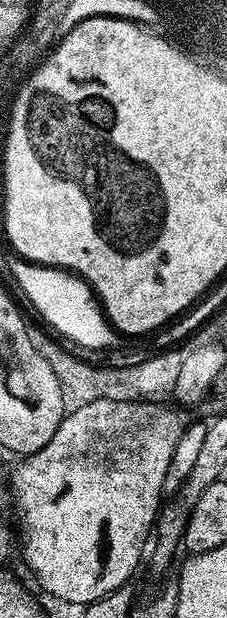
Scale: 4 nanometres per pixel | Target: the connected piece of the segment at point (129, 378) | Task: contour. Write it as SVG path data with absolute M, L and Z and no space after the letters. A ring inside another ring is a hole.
M34 324L27 325L26 335L32 343L32 348L40 352L48 364L52 366L52 372L56 373L58 383L61 384L62 405L65 409L71 410L84 404L92 403L98 399L120 400L121 402L150 402L161 401L173 393L176 379L180 374L181 353L176 350L166 352L166 356L154 356L148 360L138 362L130 367L128 366L94 366L82 362L72 354L67 352L56 343L52 342L52 337L45 329L40 330Z

